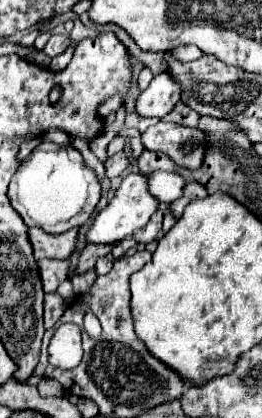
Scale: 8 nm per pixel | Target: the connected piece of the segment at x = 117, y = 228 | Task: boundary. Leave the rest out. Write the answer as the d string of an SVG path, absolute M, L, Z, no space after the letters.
M135 171L135 173L129 173L121 181L119 189L115 191L115 197L95 217L95 223L91 225L91 229L87 233L87 241L89 243L117 243L117 241L123 241L125 237L133 235L133 231L137 231L137 229L141 229L141 227L147 225L149 217L159 207L159 199L149 193L149 177L151 175L145 175L141 171Z

